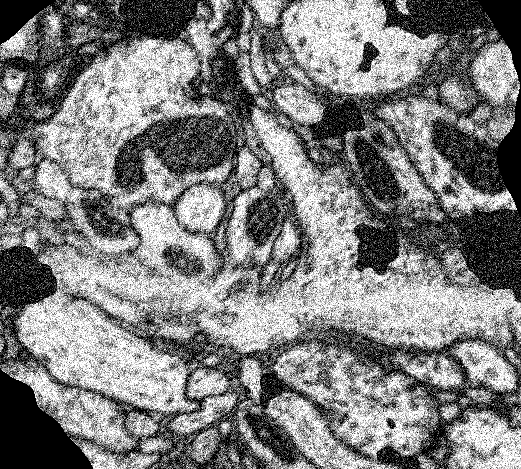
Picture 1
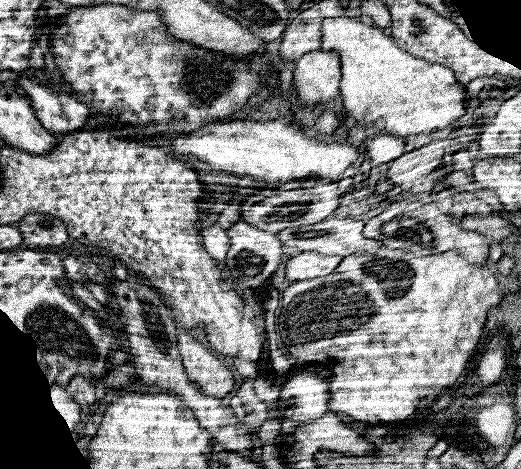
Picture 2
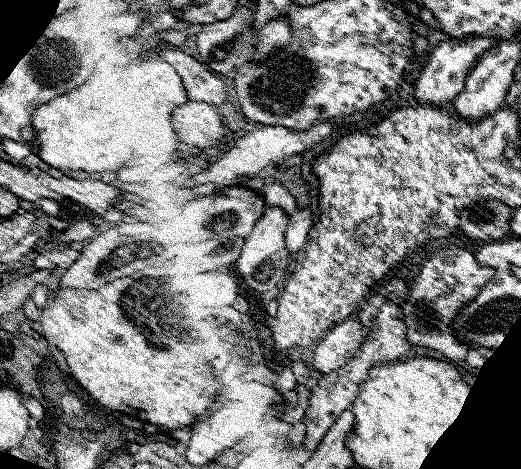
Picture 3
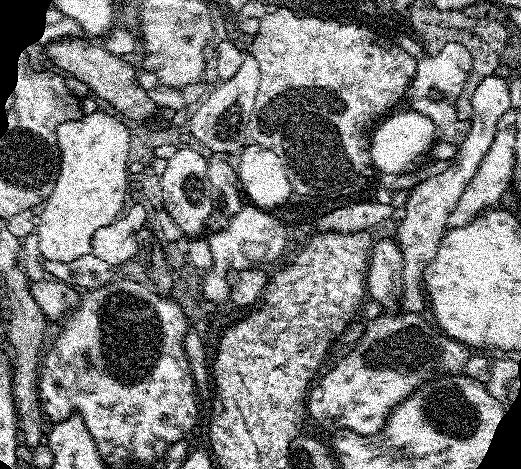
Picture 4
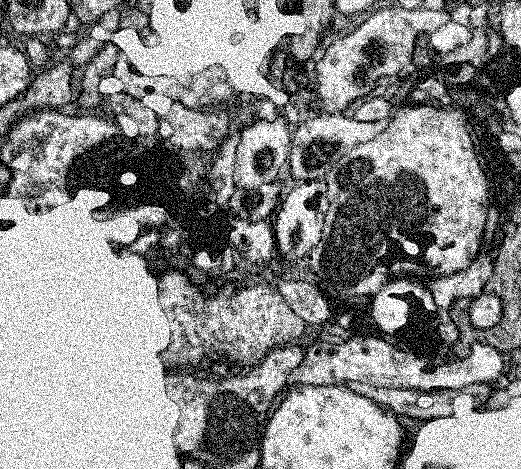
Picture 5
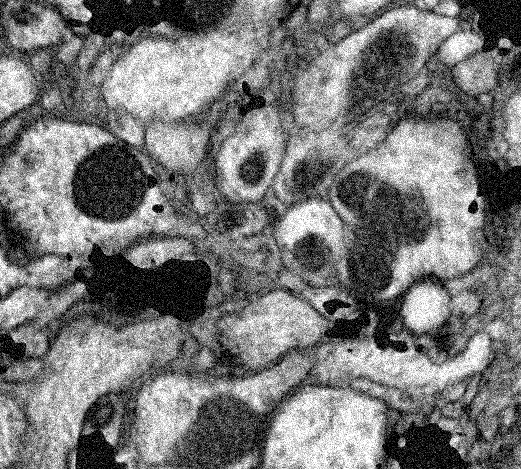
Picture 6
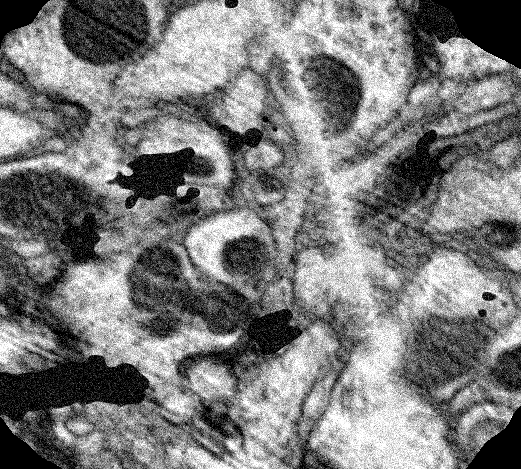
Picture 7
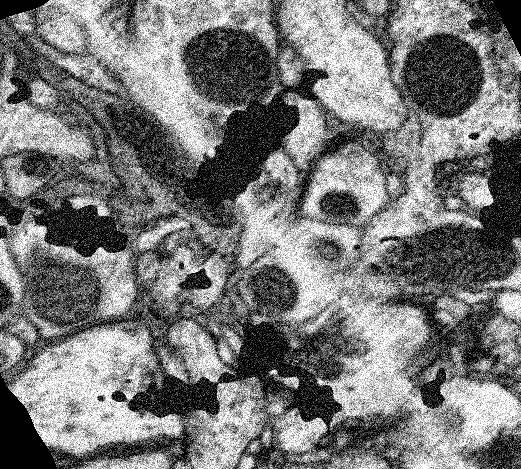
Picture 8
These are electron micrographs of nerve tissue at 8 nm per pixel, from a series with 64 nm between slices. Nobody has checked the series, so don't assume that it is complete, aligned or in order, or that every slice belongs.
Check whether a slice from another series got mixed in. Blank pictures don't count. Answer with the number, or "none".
none

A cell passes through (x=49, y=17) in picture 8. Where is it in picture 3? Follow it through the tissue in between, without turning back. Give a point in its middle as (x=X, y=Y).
(x=449, y=65)

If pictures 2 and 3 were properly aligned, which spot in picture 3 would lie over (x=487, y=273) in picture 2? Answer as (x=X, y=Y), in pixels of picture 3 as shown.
(x=46, y=318)

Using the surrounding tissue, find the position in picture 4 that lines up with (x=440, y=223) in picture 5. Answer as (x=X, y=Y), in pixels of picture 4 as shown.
(x=356, y=86)

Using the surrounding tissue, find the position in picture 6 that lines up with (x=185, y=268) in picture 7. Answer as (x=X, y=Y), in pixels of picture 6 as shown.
(x=349, y=217)

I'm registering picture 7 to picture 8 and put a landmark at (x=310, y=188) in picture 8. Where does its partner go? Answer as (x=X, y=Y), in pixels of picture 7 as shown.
(x=226, y=161)

